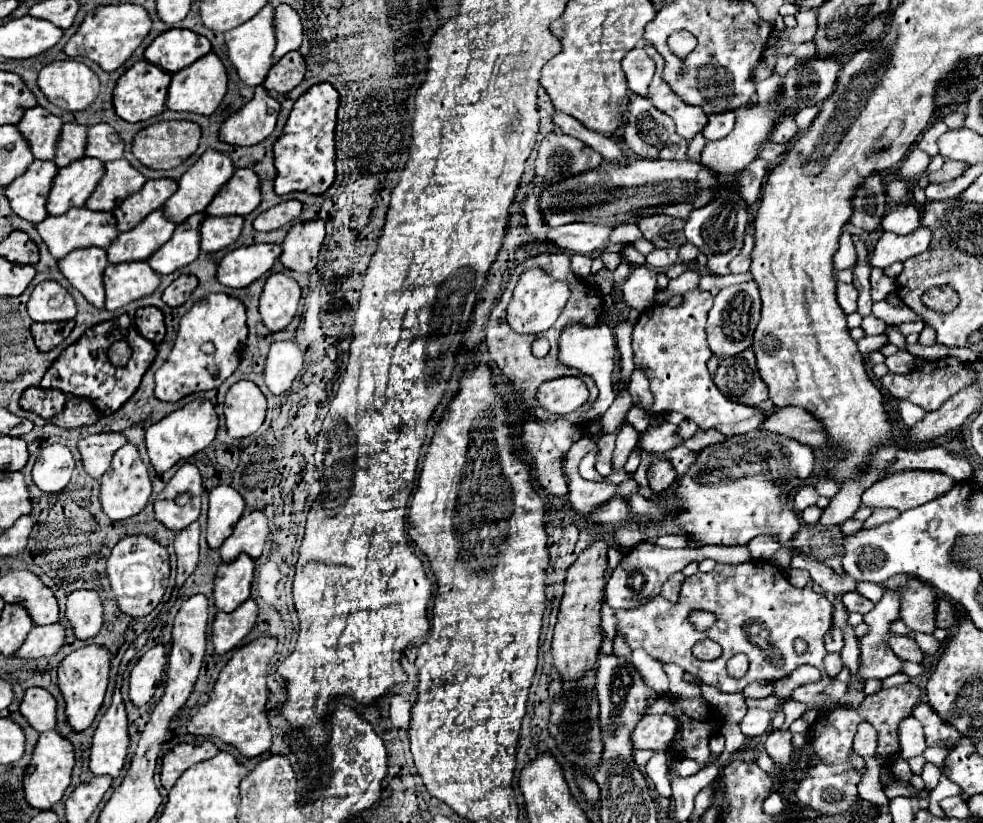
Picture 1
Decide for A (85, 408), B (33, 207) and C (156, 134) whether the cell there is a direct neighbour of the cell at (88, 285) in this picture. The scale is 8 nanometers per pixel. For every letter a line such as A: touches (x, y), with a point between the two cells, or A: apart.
A: apart
B: apart
C: apart

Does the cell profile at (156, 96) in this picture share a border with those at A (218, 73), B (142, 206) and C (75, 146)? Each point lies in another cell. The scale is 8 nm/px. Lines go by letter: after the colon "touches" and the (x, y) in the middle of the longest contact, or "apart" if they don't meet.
A: touches (167, 92)
B: apart
C: apart

